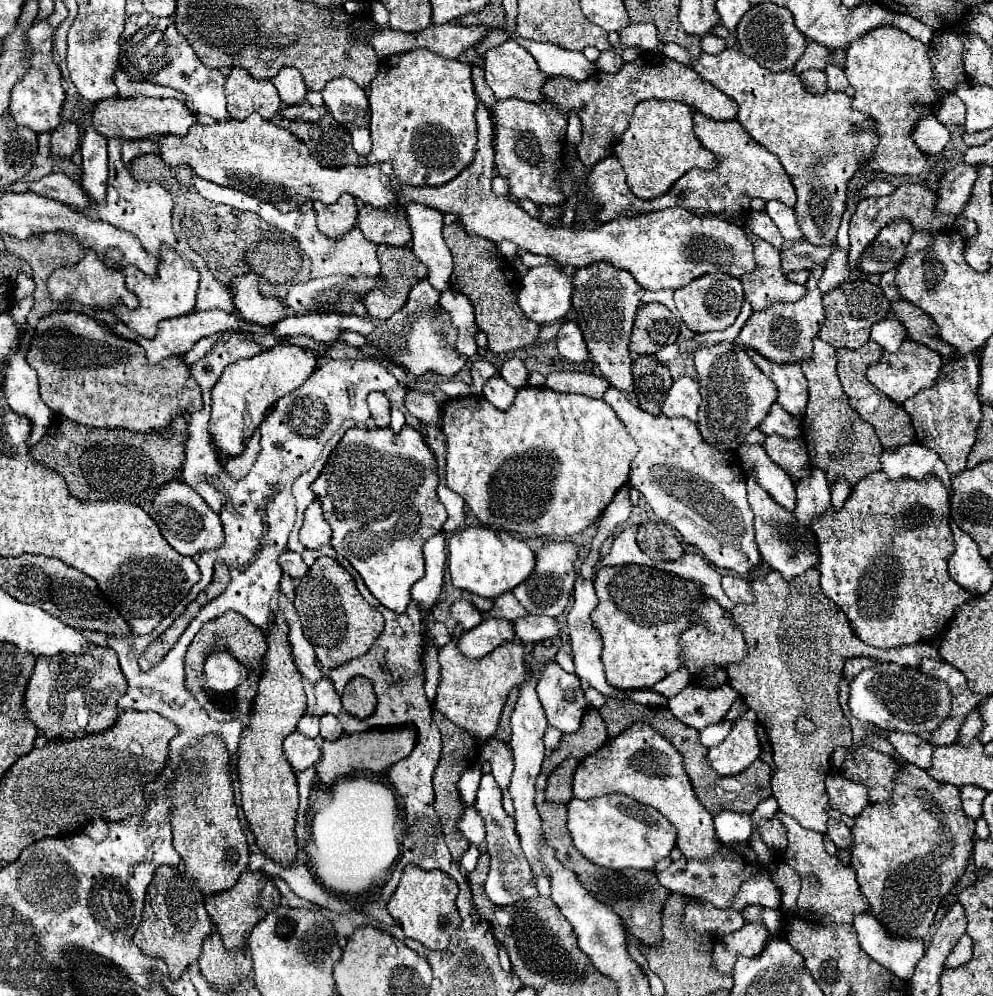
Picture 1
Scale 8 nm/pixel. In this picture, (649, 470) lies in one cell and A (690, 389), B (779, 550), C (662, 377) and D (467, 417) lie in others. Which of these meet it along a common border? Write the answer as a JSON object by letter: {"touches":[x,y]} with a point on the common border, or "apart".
{"A":{"touches":[679,416]},"B":{"touches":[753,520]},"C":{"touches":[646,411]},"D":{"touches":[629,435]}}

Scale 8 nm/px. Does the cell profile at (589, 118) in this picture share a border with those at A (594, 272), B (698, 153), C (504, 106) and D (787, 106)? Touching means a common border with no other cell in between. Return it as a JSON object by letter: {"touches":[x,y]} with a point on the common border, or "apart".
{"A":"apart","B":{"touches":[648,99]},"C":{"touches":[555,107]},"D":{"touches":[717,89]}}

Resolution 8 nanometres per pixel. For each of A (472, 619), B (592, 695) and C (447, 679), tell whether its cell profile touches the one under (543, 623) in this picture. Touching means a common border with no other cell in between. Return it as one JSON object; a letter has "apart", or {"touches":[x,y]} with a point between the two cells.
{"A":"apart","B":"apart","C":{"touches":[520,641]}}

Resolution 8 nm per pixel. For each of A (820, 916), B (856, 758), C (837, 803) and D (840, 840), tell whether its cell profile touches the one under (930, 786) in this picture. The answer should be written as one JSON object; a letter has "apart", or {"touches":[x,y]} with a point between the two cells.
{"A":{"touches":[859,887]},"B":{"touches":[892,792]},"C":{"touches":[861,810]},"D":{"touches":[852,839]}}

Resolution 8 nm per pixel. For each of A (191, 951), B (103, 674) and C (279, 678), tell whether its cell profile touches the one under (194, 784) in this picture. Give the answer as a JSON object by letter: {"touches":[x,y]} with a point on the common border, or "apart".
{"A":{"touches":[193,879]},"B":"apart","C":{"touches":[237,797]}}

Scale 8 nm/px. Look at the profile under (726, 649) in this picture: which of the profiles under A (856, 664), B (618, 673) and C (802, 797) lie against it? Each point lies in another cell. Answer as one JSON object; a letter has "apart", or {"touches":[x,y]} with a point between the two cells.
{"A":"apart","B":{"touches":[685,629]},"C":{"touches":[743,639]}}

